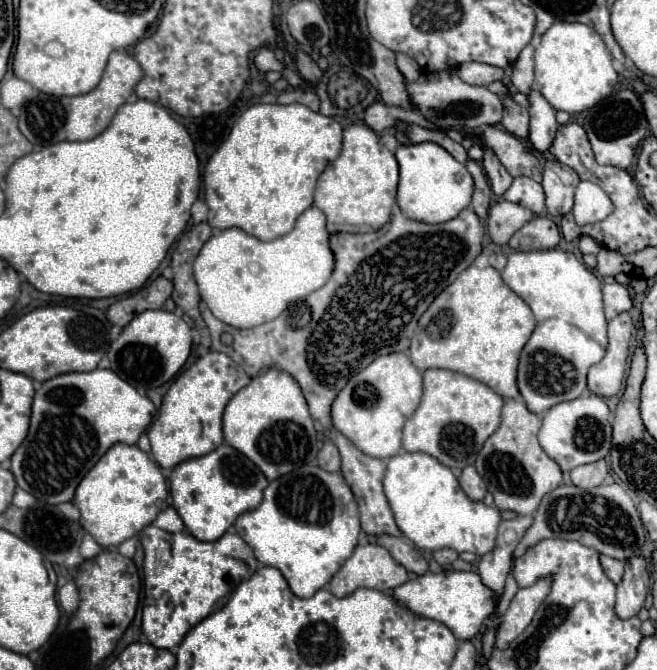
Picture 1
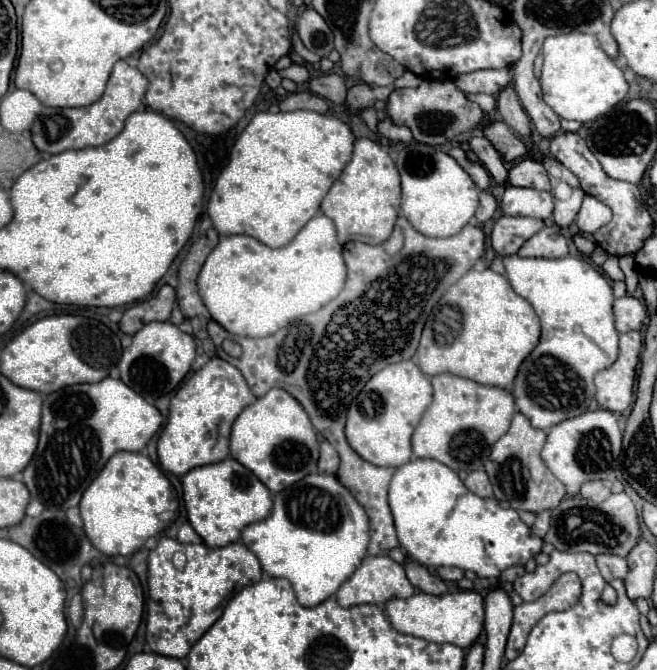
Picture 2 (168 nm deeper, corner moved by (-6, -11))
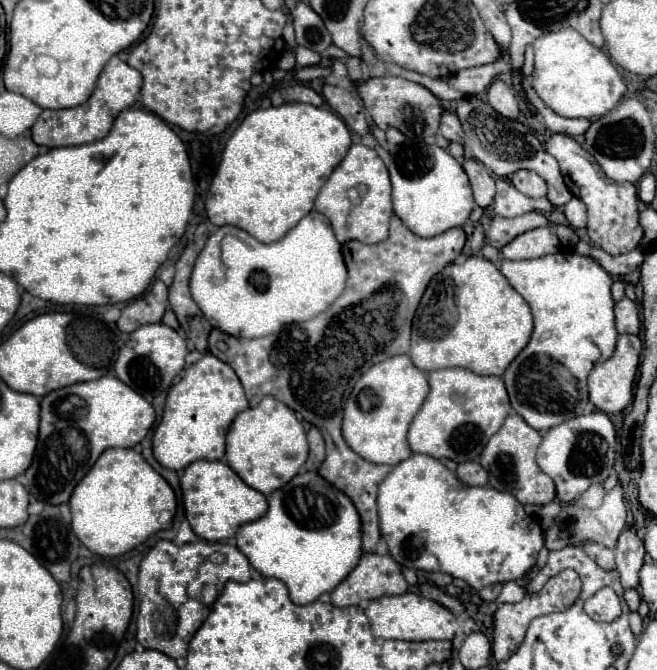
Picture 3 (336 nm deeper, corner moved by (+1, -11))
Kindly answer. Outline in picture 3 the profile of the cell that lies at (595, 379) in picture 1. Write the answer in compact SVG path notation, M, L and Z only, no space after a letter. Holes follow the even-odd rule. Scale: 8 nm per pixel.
M619 335L617 349L607 361L599 361L593 371L589 373L588 396L589 401L596 409L601 409L605 413L617 413L629 405L633 399L633 381L639 365L639 355L641 355L641 339L637 335Z

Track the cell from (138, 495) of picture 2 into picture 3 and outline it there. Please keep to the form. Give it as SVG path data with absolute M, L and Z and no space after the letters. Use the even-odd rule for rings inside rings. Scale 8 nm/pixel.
M107 449L97 459L93 469L79 481L77 489L71 495L71 501L69 501L71 515L73 515L71 527L75 535L79 537L79 541L93 553L103 557L117 557L131 551L153 534L171 526L174 515L173 511L169 512L167 509L169 509L169 501L171 501L171 509L173 509L173 503L176 505L175 498L169 483L143 459L141 453L133 449Z

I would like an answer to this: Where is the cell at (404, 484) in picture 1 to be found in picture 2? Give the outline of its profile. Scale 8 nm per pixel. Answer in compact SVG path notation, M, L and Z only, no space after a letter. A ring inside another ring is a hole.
M416 459L398 467L390 481L388 503L400 545L408 551L410 559L426 567L460 567L464 571L474 571L478 577L496 579L506 567L532 559L542 547L542 539L530 537L530 529L520 521L518 511L502 509L494 499L482 499L466 491L460 477L436 459Z

